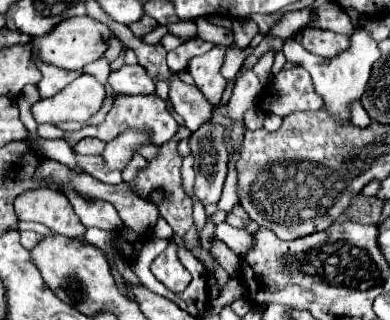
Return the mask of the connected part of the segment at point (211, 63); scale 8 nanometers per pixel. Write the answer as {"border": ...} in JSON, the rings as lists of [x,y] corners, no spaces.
{"border":[[[235,44],[231,46],[213,46],[207,54],[195,56],[187,64],[187,72],[193,76],[197,88],[213,102],[219,104],[223,90],[227,86],[227,78],[221,76],[221,66],[225,60],[225,54],[229,48],[237,48]]]}

